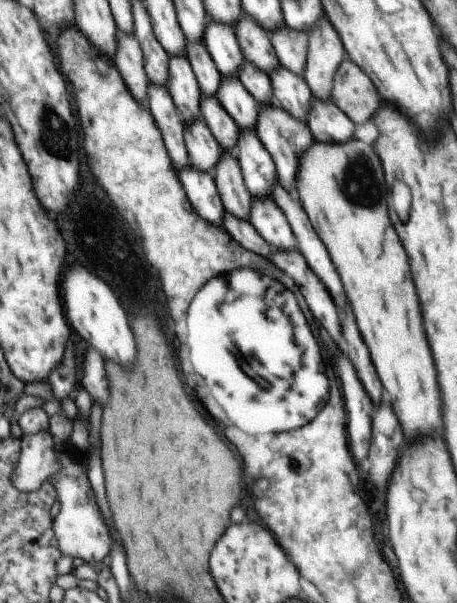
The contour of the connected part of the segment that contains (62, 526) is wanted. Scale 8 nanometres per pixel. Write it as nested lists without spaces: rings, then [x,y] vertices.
[[[49,430],[34,435],[23,434],[22,440],[23,448],[18,469],[22,466],[22,471],[28,473],[30,467],[38,465],[42,471],[50,473],[56,486],[61,508],[56,516],[54,531],[60,540],[60,551],[72,559],[82,559],[86,564],[102,561],[112,551],[114,539],[112,539],[108,523],[102,515],[102,509],[96,501],[96,495],[90,488],[88,471],[82,467],[84,456],[77,451],[77,457],[74,459],[68,453],[62,453],[62,457],[60,457],[56,453],[56,443]]]

